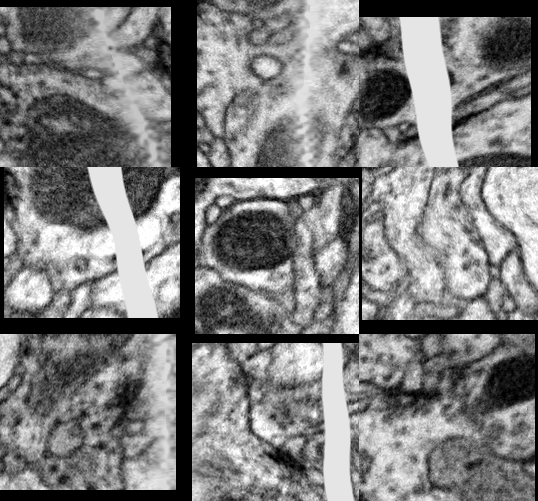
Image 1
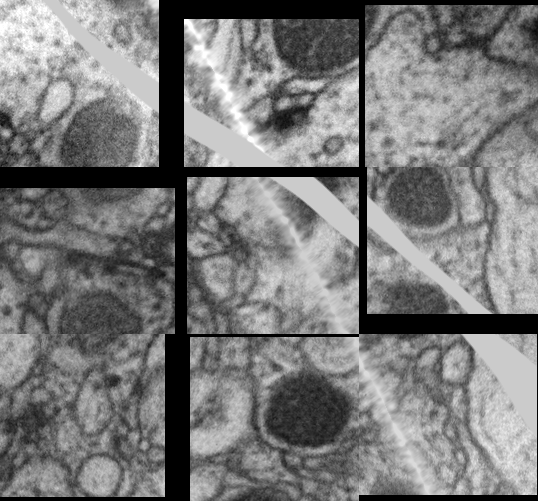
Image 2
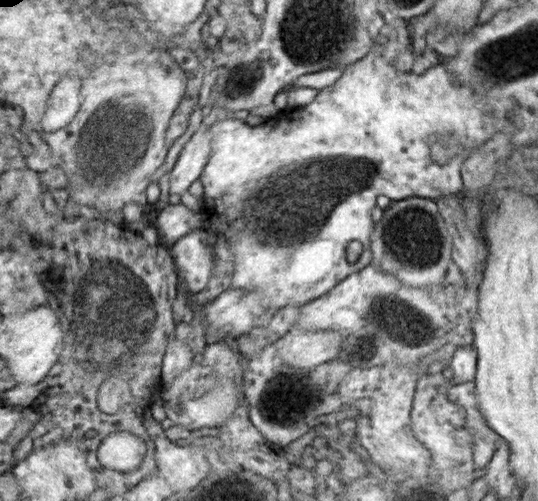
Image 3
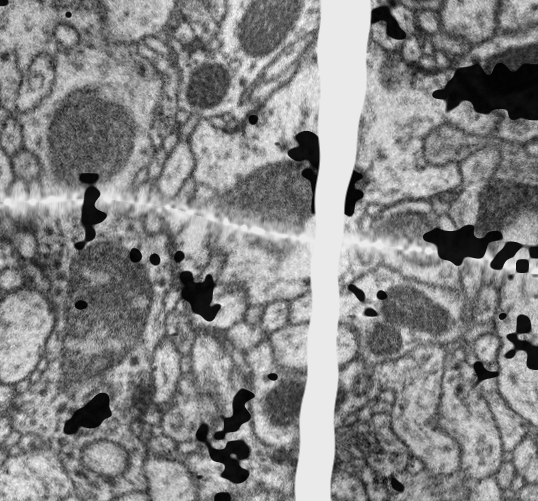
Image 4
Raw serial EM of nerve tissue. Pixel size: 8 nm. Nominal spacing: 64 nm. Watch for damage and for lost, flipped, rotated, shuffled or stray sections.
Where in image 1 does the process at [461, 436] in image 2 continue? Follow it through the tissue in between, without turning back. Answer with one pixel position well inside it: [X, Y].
[511, 275]

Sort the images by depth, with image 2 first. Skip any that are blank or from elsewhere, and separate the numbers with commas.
2, 3, 4, 1

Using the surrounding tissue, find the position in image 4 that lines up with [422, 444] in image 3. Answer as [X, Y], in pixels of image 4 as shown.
[455, 431]

